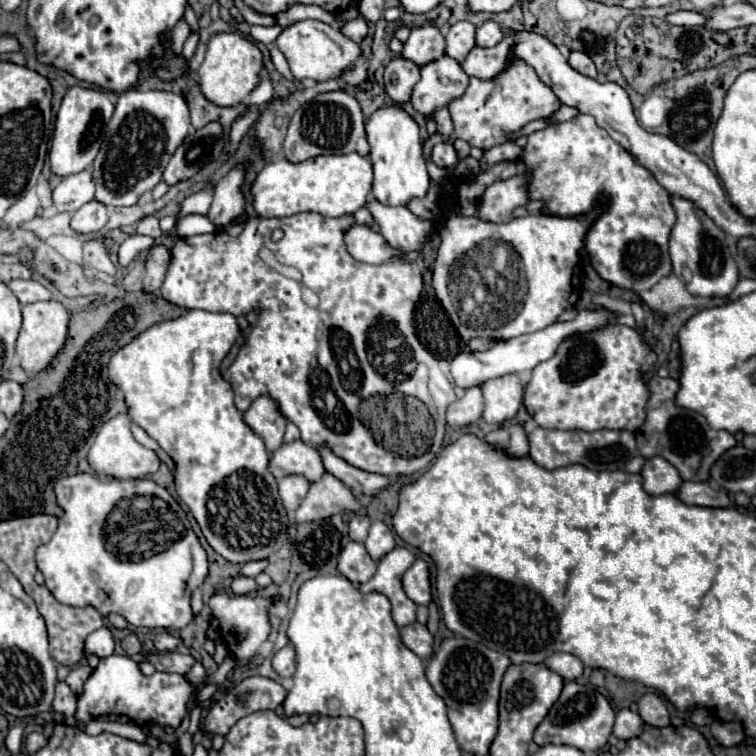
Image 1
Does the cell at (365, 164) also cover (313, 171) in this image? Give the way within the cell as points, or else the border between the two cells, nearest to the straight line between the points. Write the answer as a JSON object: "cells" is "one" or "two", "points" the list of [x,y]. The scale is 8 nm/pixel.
{"cells":"one","points":[[338,161]]}

